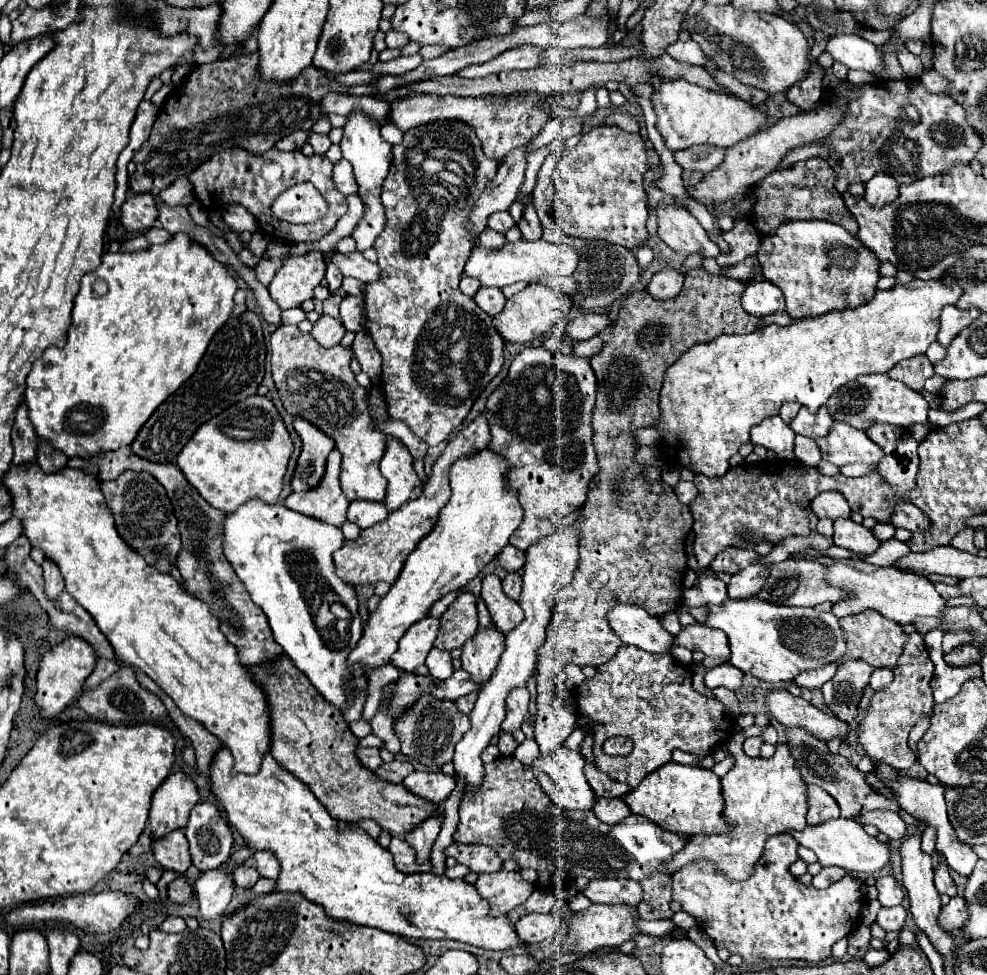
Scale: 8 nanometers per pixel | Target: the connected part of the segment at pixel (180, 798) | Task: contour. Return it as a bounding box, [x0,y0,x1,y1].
[149,773,199,837]

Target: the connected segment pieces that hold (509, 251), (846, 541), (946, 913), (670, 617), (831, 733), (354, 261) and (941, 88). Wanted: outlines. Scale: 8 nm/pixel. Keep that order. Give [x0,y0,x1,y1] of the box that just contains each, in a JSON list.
[[465,239,579,287],[833,519,881,555],[939,897,967,931],[659,613,681,635],[765,689,847,741],[325,251,379,283],[921,69,949,93]]

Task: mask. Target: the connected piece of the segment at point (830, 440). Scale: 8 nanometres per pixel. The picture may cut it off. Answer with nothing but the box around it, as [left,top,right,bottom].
[815,421,885,467]

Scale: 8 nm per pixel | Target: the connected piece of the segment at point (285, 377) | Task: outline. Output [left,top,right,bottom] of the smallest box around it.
[271,325,387,501]

